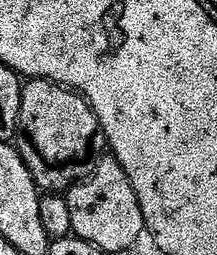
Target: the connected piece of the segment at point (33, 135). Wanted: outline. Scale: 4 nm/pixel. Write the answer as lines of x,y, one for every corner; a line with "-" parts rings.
30,79
22,90
22,112
20,131
29,139
33,152
24,153
25,165
31,170
38,189
46,193
53,192
56,188
68,190
79,180
84,180
99,159
99,153
93,147
99,144
101,123
97,121
93,107
80,92
66,88
64,84
56,84
54,80

